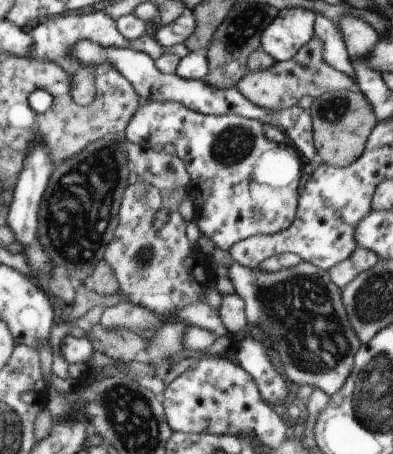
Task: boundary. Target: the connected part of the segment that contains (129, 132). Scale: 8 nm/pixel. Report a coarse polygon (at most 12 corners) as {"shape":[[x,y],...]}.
{"shape":[[150,100],[123,135],[175,146],[199,232],[229,250],[294,221],[293,147]]}

